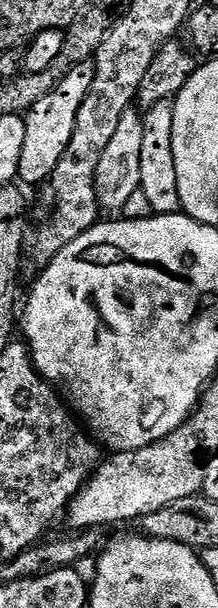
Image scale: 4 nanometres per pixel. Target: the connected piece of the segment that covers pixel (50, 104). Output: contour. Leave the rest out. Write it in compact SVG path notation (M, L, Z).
M95 61L83 62L70 68L70 72L66 72L66 80L62 80L62 84L58 84L58 88L50 92L50 96L42 96L42 100L38 100L38 104L34 104L34 108L28 111L24 118L26 140L22 143L18 175L25 187L36 186L39 182L47 183L54 168L58 168L58 160L62 160L70 144L70 136L74 136L74 120L78 120L78 108L82 108L82 100L86 100L90 84L94 84L95 71Z

